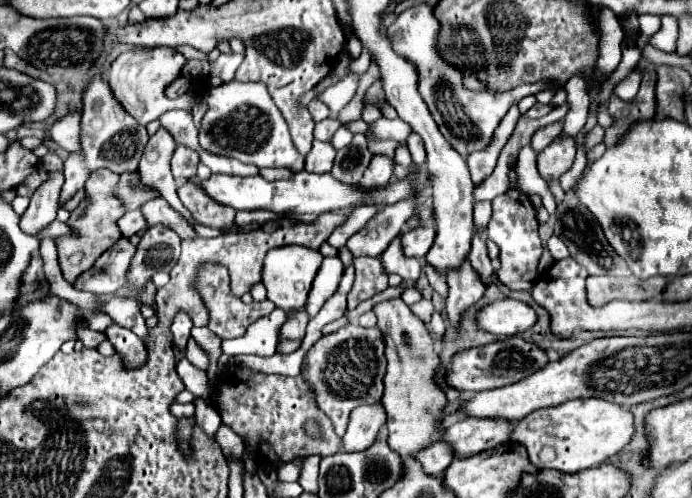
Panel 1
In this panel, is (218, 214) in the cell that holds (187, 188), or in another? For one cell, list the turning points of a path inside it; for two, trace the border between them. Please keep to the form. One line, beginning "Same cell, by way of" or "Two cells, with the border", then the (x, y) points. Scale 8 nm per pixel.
Same cell, by way of (200, 207), (214, 221)

